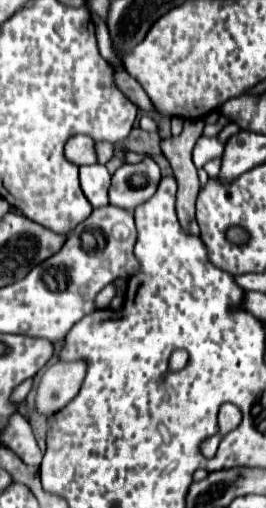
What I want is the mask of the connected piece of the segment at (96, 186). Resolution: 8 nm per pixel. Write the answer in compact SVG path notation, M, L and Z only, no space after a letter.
M82 165L80 167L80 186L92 207L108 205L110 173L104 165Z

